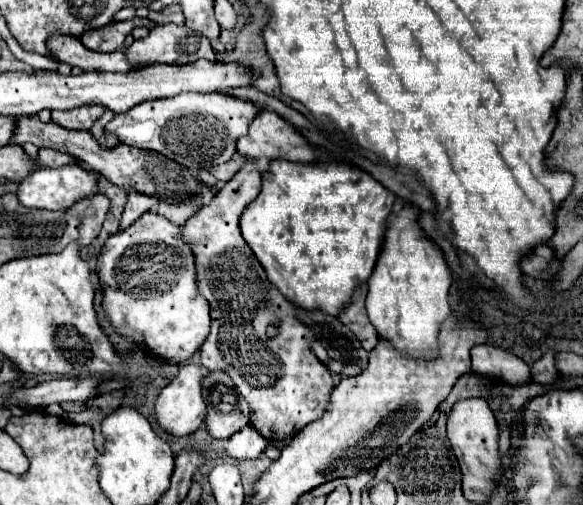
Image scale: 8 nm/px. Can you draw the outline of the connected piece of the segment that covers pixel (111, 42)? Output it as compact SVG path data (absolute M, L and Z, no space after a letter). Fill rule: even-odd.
M132 17L128 21L112 21L100 29L90 29L86 33L82 33L80 41L84 43L84 47L92 49L92 51L102 51L102 53L108 53L108 51L118 51L124 47L124 37L134 29L134 27L152 27L152 23L148 19L138 19L138 17Z

